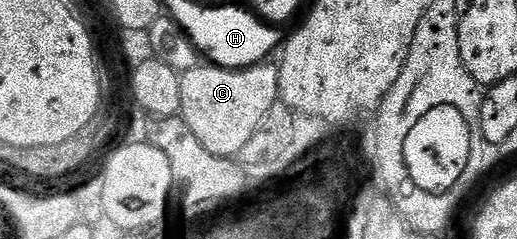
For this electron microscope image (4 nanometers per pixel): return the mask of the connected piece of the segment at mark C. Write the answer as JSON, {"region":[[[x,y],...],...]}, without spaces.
{"region":[[[271,62],[248,68],[210,67],[200,66],[182,73],[179,112],[205,150],[235,158],[241,146],[253,138],[257,126],[261,126],[261,118],[265,118],[279,100],[279,69]]]}

